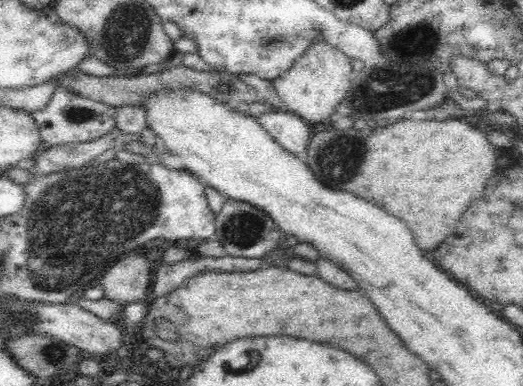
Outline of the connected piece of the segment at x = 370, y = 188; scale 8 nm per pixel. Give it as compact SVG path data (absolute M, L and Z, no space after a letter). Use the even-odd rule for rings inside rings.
M456 116L442 121L400 120L386 127L382 124L379 120L370 128L362 126L362 130L358 130L358 126L346 126L346 130L322 130L310 138L306 162L315 178L326 182L326 187L370 200L382 210L404 220L414 234L415 245L428 254L454 232L466 208L474 200L482 198L484 186L494 173L496 147L487 141L476 121Z

